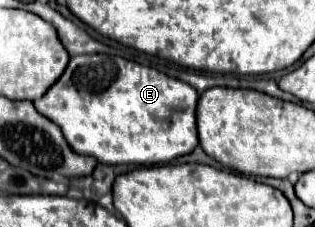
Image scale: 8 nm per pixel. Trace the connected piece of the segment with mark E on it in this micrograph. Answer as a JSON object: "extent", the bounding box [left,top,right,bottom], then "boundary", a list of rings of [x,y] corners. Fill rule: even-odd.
{"extent":[33,55,197,165],"boundary":[[[77,55],[69,59],[59,81],[55,81],[53,89],[47,89],[43,97],[33,101],[35,109],[57,123],[63,131],[65,141],[75,153],[95,157],[99,163],[107,165],[157,165],[169,163],[181,155],[191,153],[197,145],[197,125],[195,125],[195,109],[197,109],[197,91],[165,73],[159,73],[151,67],[139,65],[135,61],[127,61],[117,55]]]}

